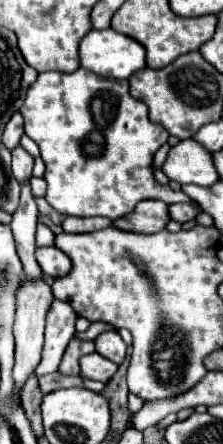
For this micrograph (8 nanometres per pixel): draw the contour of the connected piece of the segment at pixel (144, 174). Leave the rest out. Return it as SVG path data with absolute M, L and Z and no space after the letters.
M79 67L73 73L45 71L29 87L25 103L21 107L25 119L25 133L39 145L41 159L45 161L45 181L51 207L63 215L75 217L107 217L111 221L131 213L139 201L161 199L165 203L191 201L183 191L173 191L167 185L159 185L153 175L153 155L167 143L169 133L163 125L149 121L147 105L137 101L129 93L129 81L111 81L109 77L95 77L87 69Z

